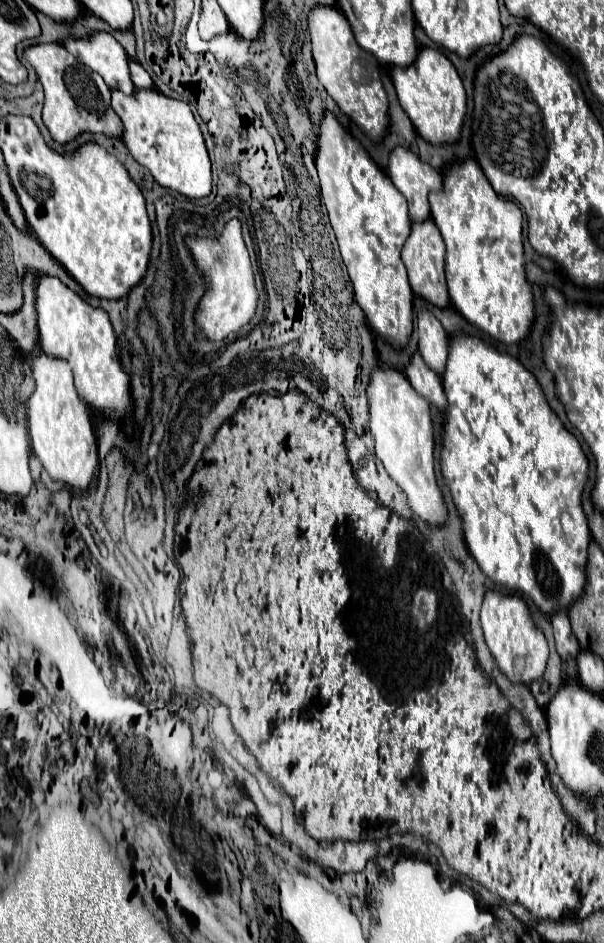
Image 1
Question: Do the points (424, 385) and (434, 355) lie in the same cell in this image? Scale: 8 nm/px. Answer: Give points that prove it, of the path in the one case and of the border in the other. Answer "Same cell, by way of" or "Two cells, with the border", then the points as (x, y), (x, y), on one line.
Two cells, with the border (418, 352), (423, 356), (425, 363), (427, 363), (427, 365), (431, 369), (433, 369), (435, 373), (437, 373), (437, 375), (441, 376)

